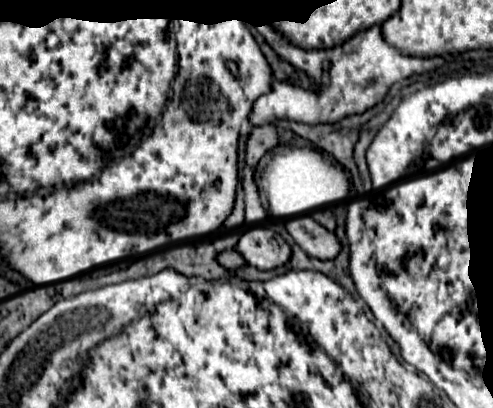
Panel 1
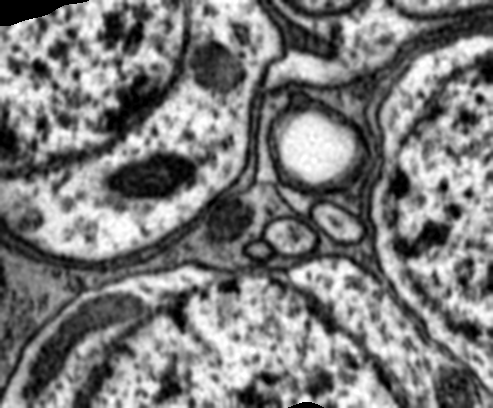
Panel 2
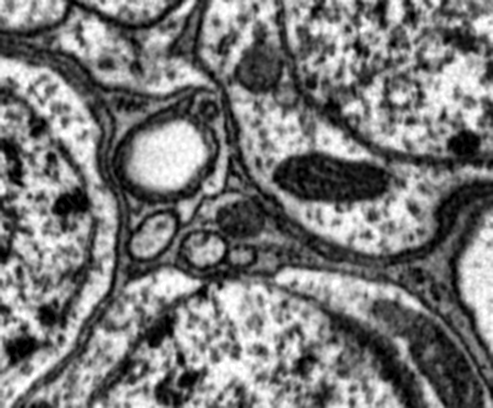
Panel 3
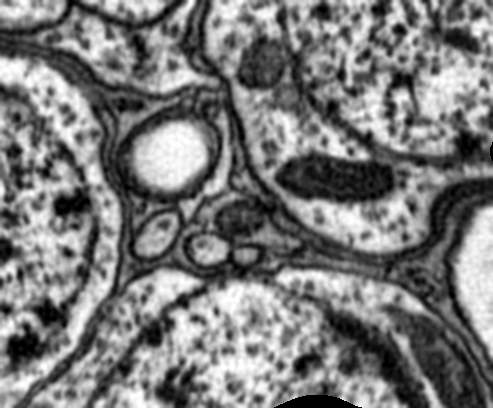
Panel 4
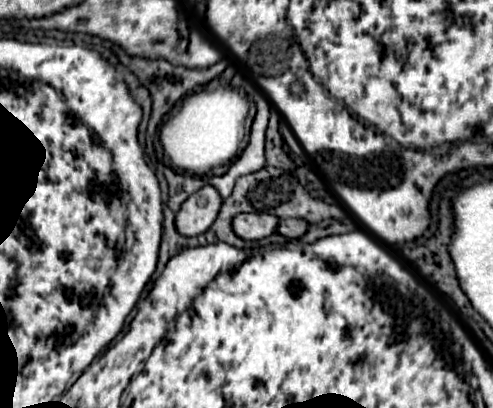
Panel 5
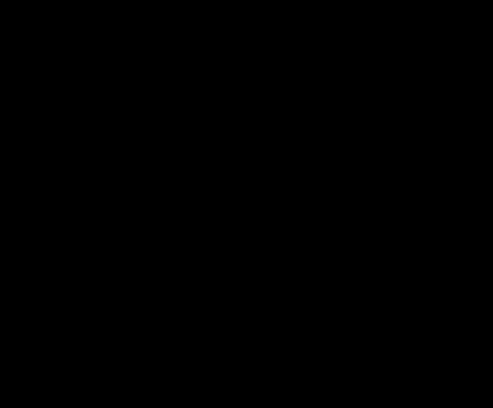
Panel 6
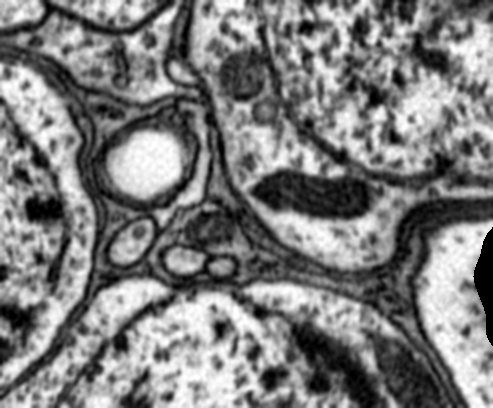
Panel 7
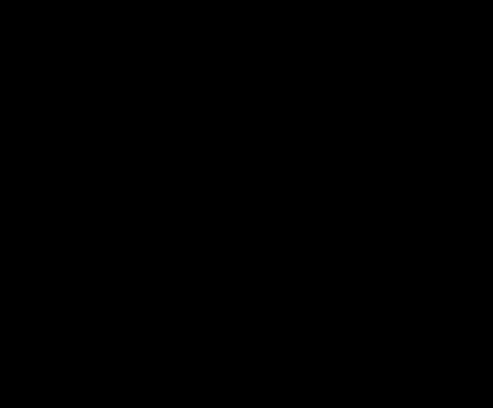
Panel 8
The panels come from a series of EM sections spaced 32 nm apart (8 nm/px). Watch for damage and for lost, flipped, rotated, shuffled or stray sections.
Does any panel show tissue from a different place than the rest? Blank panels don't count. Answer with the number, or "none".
none

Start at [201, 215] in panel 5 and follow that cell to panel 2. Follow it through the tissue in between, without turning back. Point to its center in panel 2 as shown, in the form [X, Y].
[343, 227]

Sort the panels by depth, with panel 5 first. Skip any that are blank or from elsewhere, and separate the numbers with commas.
5, 7, 4, 3, 1, 2

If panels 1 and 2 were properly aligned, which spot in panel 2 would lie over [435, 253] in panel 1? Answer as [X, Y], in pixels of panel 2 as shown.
[456, 234]

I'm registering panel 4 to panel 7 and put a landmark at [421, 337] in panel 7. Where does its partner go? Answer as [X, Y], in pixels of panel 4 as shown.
[454, 316]

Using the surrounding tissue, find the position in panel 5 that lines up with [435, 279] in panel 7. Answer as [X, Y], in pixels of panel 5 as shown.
[476, 245]

